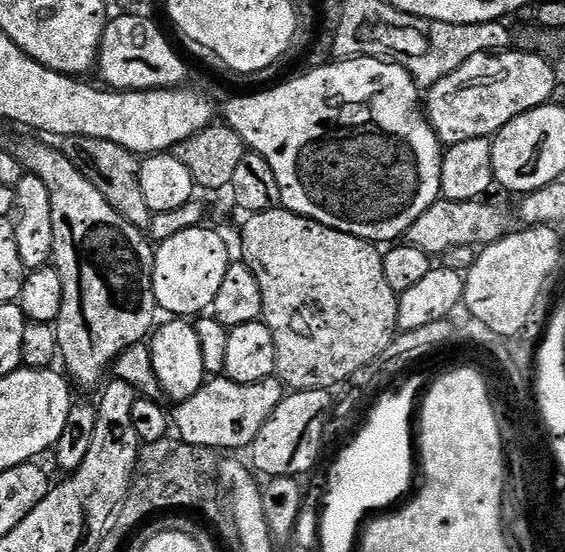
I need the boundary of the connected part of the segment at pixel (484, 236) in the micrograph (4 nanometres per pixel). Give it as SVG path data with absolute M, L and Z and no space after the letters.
M441 197L426 209L426 213L422 213L422 217L418 217L418 221L414 221L414 225L410 225L406 242L433 257L441 257L455 247L483 249L510 231L507 213L498 204L488 202L451 203Z

